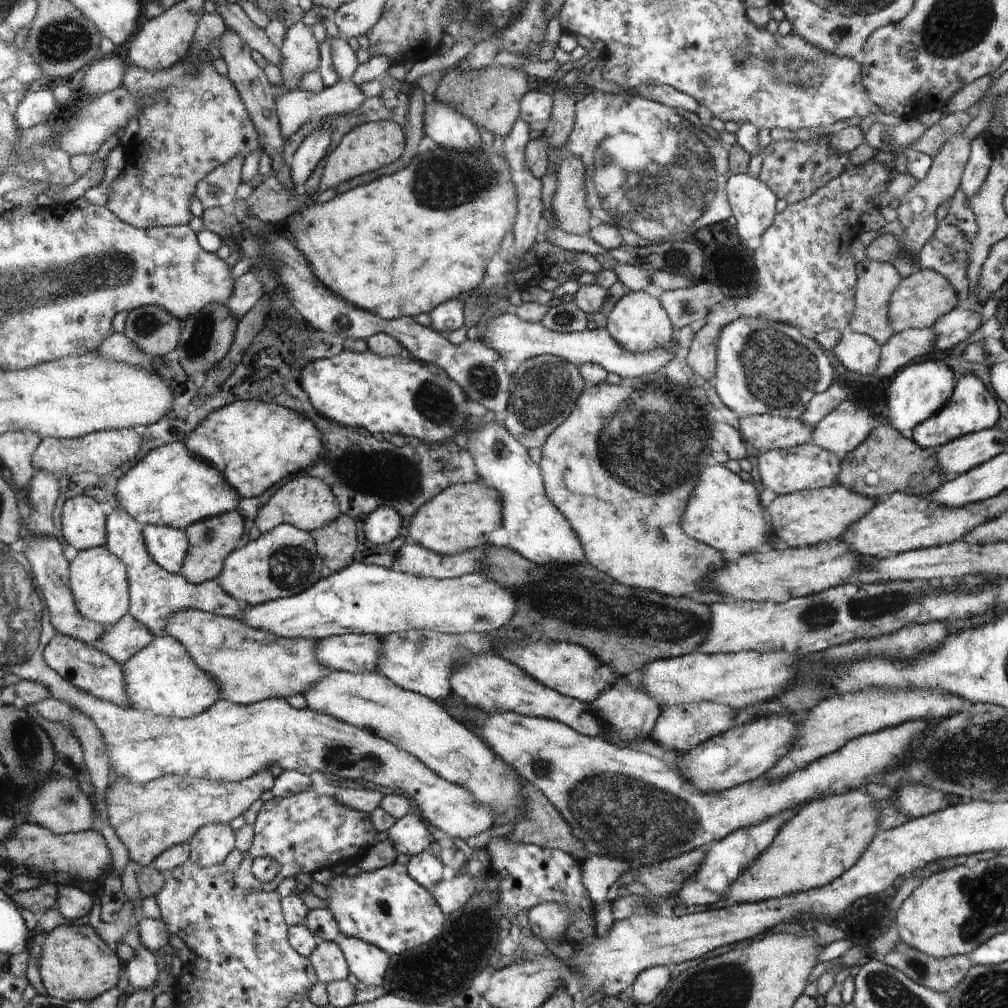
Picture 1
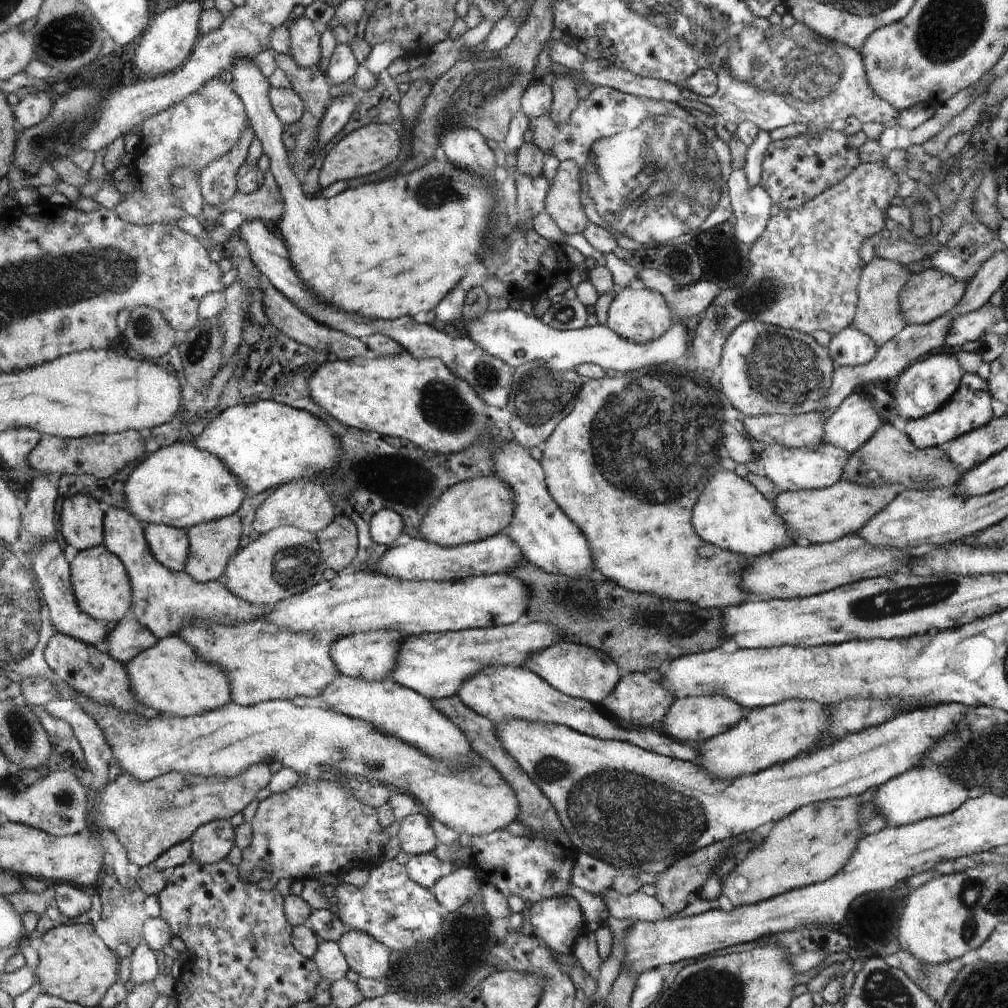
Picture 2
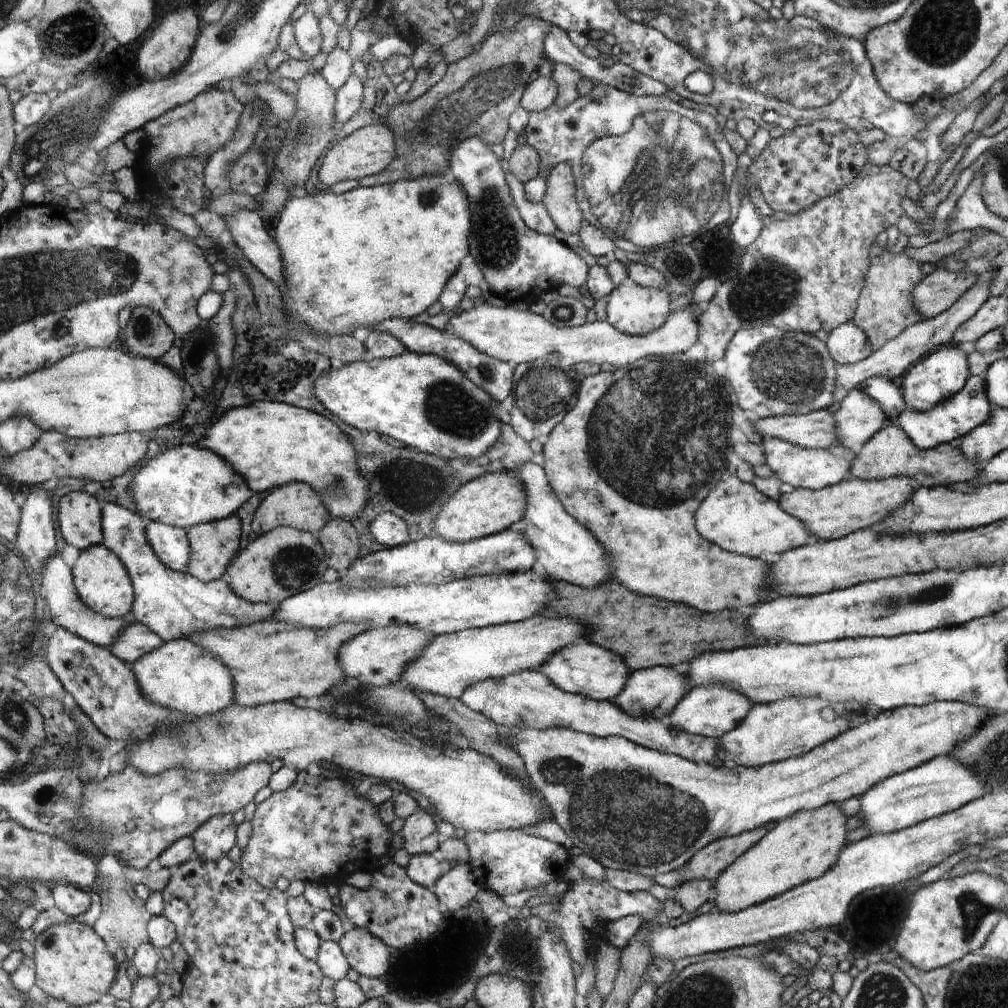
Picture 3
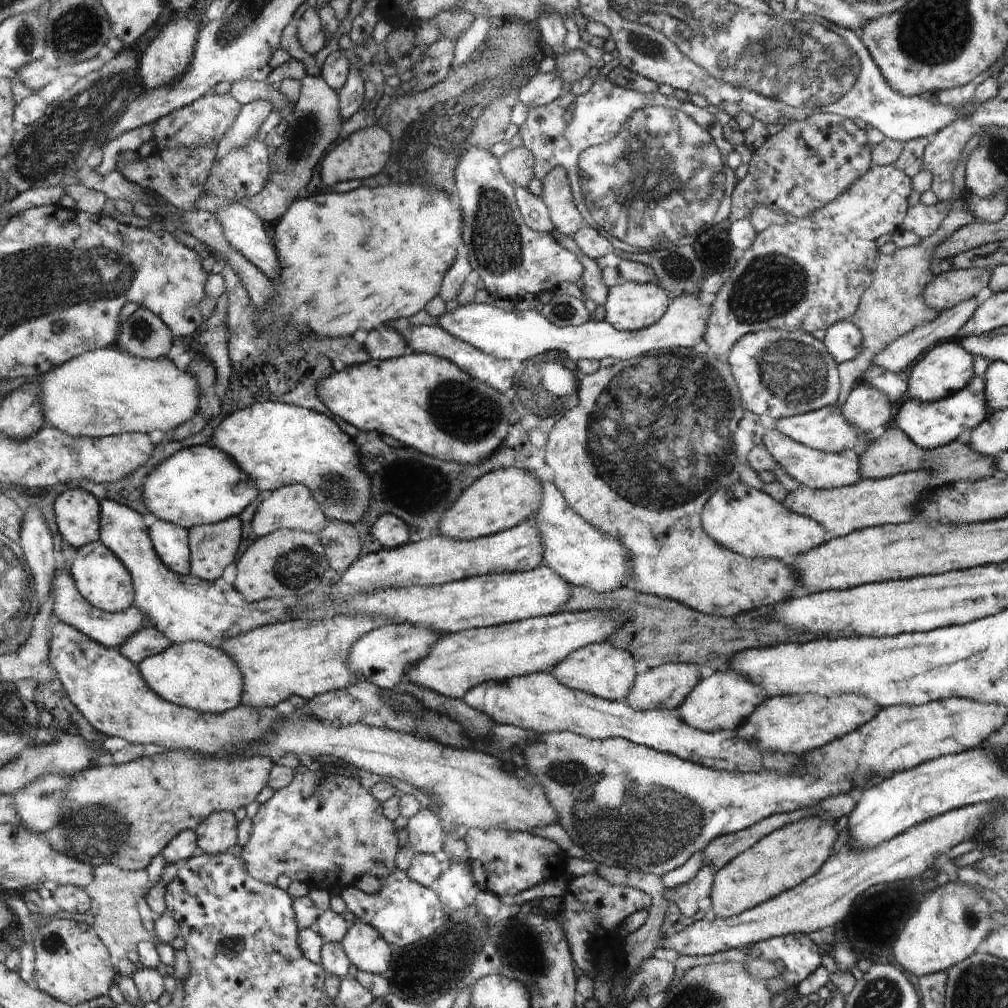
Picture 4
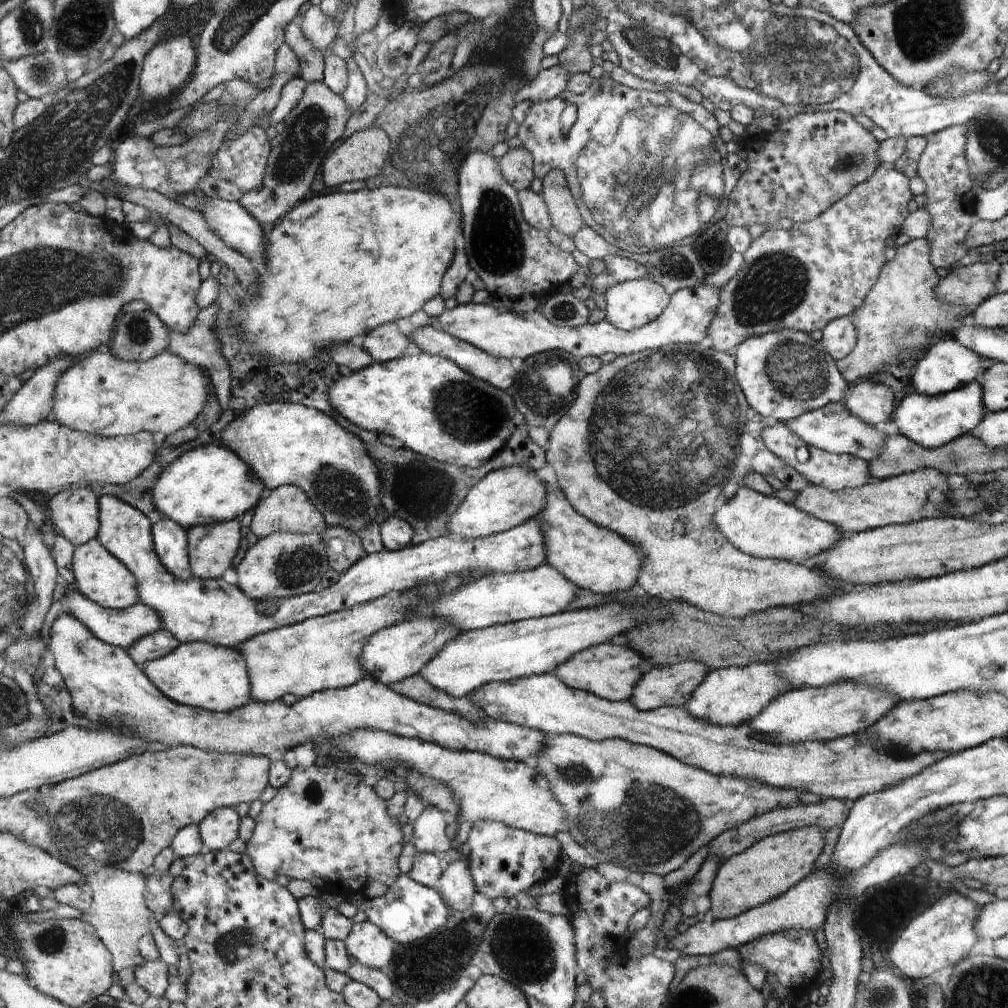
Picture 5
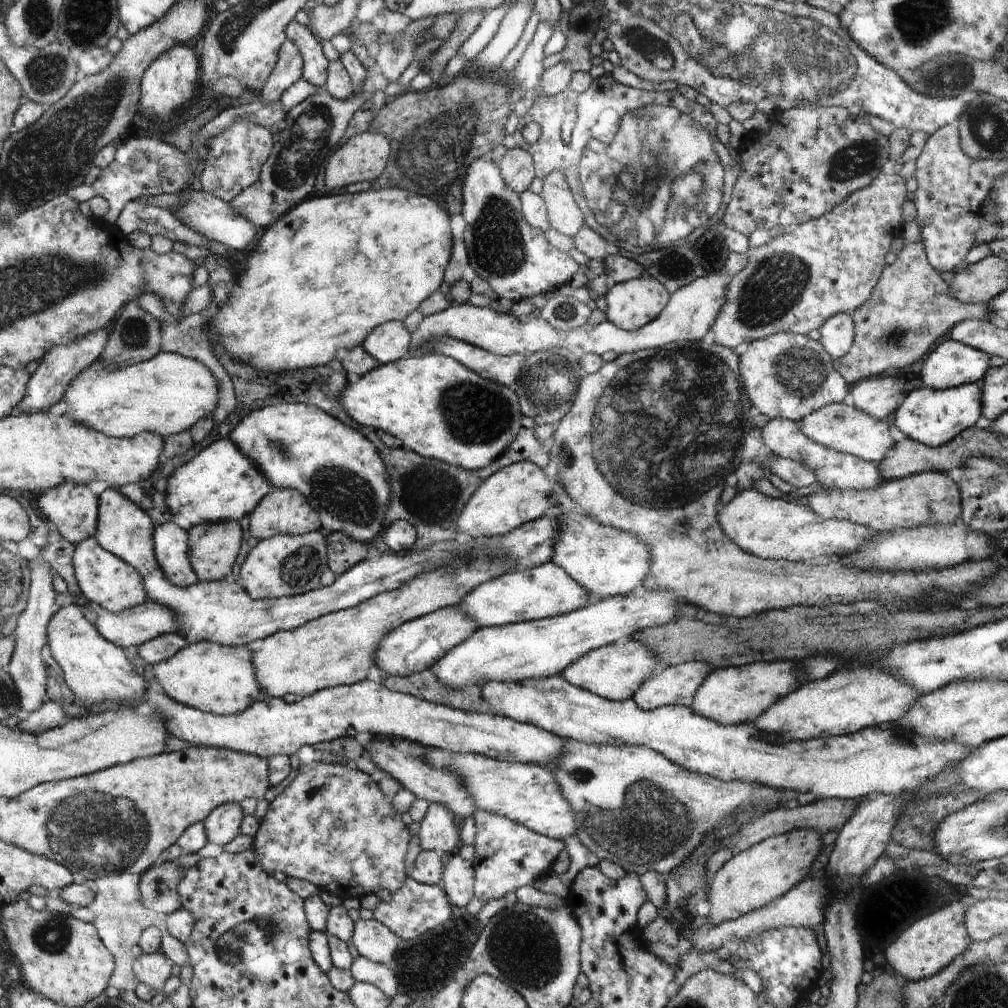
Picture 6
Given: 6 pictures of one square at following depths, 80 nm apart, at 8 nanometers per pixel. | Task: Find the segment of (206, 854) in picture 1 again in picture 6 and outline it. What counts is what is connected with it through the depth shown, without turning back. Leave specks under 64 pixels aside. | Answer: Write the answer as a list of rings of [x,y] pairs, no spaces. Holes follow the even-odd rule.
[[[227,802],[216,807],[208,818],[203,820],[207,840],[220,846],[230,842],[241,833],[243,816],[240,803]]]

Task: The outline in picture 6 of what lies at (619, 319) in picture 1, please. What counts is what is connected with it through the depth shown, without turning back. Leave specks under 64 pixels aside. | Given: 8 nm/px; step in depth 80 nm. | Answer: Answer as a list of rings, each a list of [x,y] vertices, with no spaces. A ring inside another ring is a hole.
[[[643,275],[621,283],[612,283],[606,293],[606,300],[608,301],[607,320],[618,328],[635,331],[659,318],[670,302],[670,293],[662,282],[652,276]]]

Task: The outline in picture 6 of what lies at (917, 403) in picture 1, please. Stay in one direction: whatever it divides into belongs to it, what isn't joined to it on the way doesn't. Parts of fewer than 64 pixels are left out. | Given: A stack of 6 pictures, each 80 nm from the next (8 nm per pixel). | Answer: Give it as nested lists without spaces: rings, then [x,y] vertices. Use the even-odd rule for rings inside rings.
[[[954,339],[939,341],[924,360],[919,381],[933,389],[982,382],[991,356]]]

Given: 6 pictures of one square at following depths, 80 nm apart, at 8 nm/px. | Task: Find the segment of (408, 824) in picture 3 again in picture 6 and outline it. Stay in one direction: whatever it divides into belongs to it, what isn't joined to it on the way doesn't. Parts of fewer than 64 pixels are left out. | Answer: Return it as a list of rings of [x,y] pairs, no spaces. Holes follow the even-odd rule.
[[[430,803],[427,813],[420,822],[419,839],[424,851],[442,850],[455,853],[461,845],[460,824],[455,824],[455,814],[444,803]]]

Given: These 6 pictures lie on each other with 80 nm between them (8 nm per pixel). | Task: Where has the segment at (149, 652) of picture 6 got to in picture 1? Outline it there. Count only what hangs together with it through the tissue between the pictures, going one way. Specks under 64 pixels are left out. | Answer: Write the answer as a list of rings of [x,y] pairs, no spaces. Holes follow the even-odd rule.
[[[130,612],[119,623],[106,628],[97,646],[121,665],[125,665],[155,638],[151,629]]]

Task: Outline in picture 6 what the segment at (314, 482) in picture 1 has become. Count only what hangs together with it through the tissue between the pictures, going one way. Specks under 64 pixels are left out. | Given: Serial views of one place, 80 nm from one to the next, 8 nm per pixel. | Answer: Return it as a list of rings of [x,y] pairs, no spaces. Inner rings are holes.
[[[276,487],[273,492],[259,503],[249,518],[251,536],[259,541],[270,539],[274,535],[305,535],[312,530],[321,531],[322,521],[319,513],[308,504],[307,497],[296,489]]]

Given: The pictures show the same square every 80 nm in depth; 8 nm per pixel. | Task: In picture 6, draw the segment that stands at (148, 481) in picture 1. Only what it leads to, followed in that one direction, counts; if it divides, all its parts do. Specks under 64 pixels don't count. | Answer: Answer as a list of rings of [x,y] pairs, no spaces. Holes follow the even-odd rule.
[[[220,439],[202,449],[168,478],[167,508],[173,515],[187,518],[191,526],[220,521],[239,522],[250,516],[270,494],[271,486],[264,472],[232,439]]]

